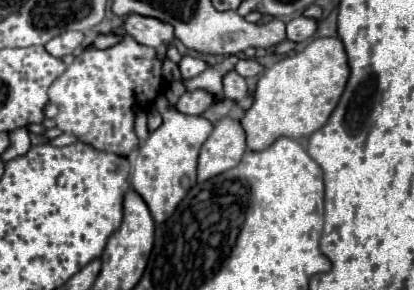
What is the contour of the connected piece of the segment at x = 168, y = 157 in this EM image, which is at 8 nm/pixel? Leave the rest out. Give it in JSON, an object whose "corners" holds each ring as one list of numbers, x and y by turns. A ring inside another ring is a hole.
{"corners":[[159,96,155,100,155,108,161,112,163,124,159,130,149,134,147,142,139,146,129,180,131,180,131,188,147,204,155,224,161,224,175,212,175,208,185,198,189,188,197,182,197,156,203,142,211,134,213,124,203,116,179,114,175,108,167,104,165,96]]}

